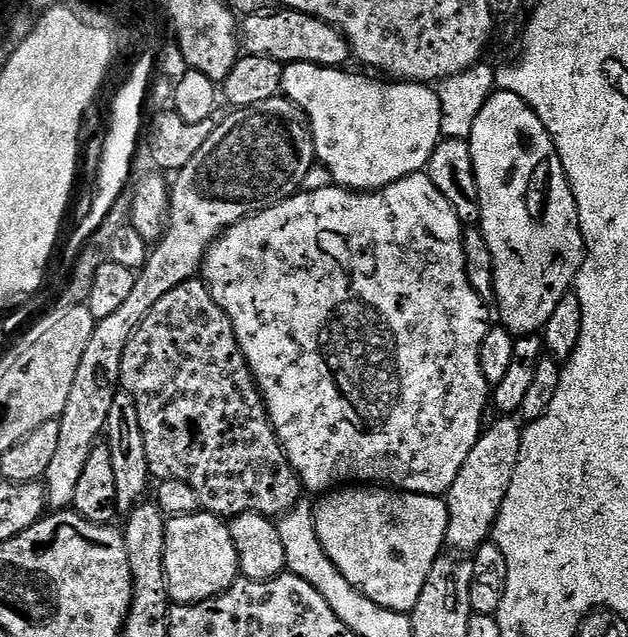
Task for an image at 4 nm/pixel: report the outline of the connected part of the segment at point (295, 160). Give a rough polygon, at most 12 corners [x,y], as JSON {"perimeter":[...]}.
{"perimeter":[[283,94],[228,114],[171,184],[135,290],[83,350],[50,509],[73,503],[127,342],[225,229],[297,195],[317,160]]}

